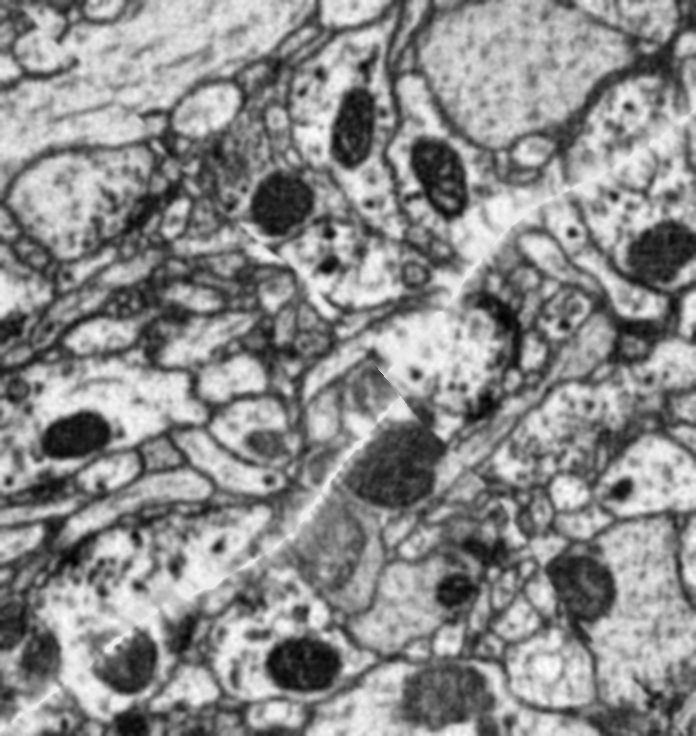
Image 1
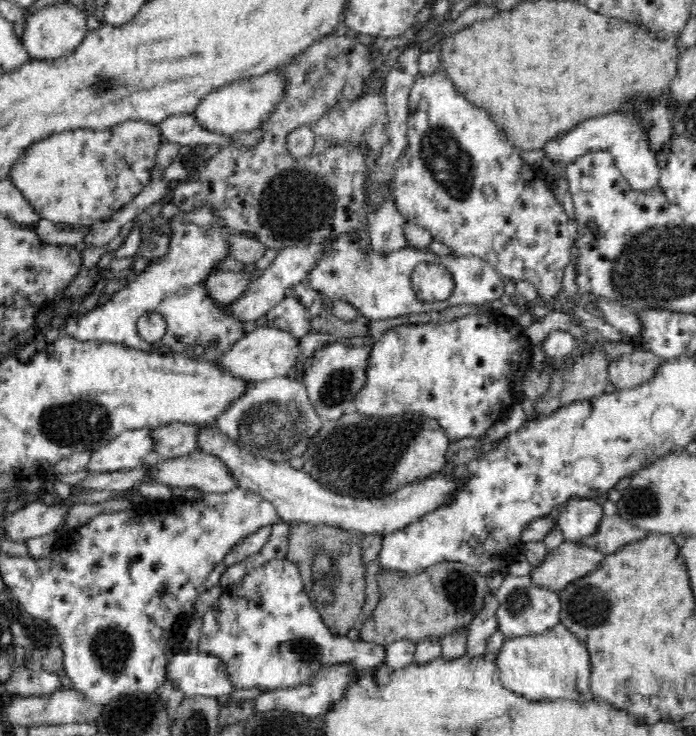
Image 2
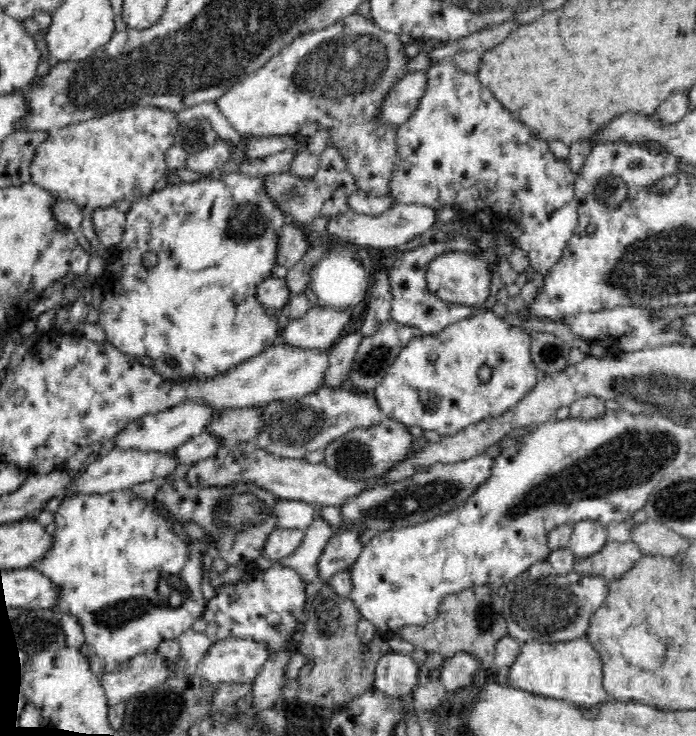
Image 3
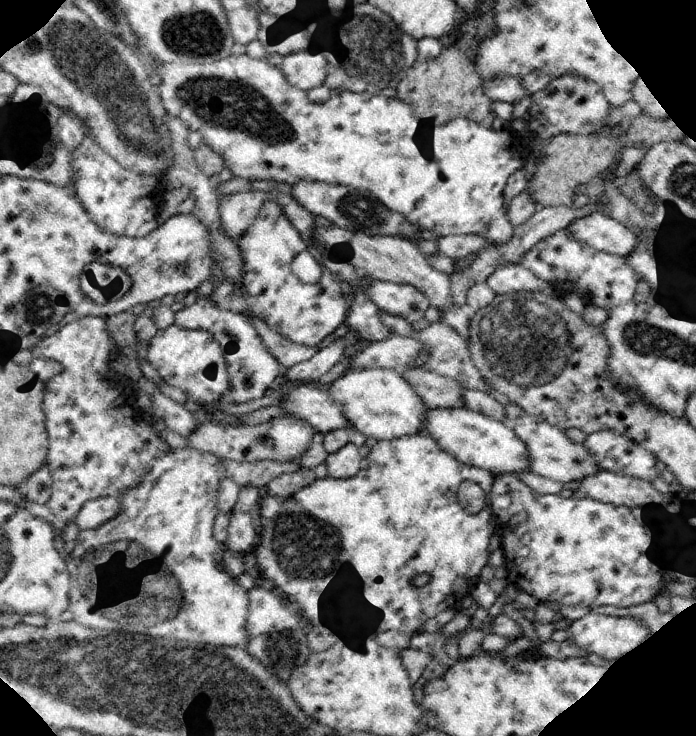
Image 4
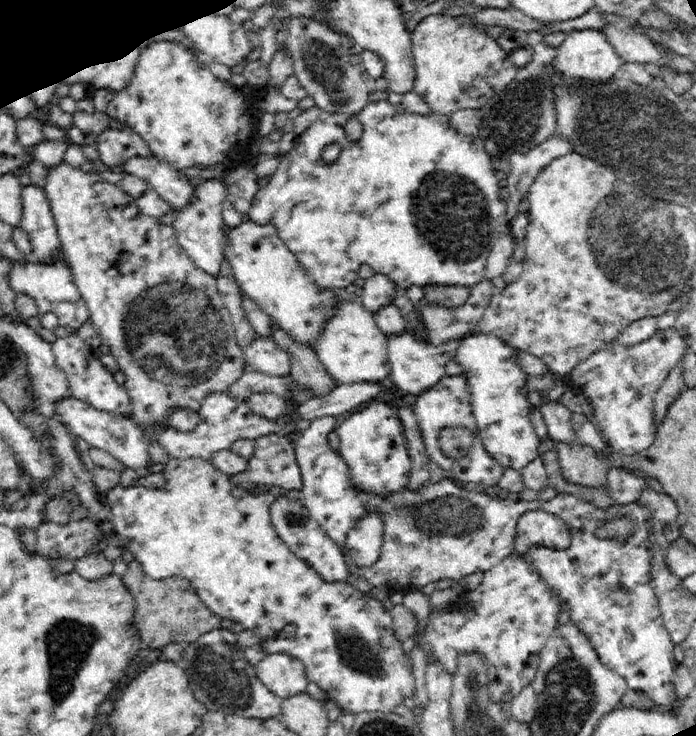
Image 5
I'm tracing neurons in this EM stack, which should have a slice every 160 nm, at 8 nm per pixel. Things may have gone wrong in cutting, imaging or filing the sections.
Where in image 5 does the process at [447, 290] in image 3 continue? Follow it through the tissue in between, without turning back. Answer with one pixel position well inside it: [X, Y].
[501, 408]

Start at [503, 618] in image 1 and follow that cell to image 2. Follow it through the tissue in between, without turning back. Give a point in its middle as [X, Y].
[525, 610]

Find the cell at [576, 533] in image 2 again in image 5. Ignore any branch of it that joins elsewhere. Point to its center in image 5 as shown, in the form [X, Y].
[285, 677]

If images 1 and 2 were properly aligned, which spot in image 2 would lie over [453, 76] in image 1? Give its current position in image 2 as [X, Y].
[466, 82]

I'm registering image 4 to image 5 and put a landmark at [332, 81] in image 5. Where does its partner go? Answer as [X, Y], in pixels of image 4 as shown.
[460, 632]

